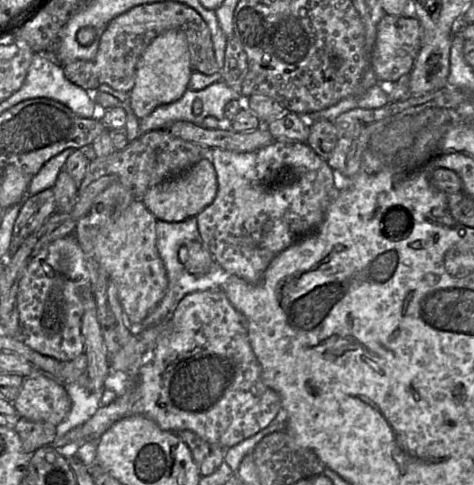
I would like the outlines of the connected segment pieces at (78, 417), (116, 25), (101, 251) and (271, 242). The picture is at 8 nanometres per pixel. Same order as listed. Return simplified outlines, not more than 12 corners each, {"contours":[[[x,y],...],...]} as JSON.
{"contours":[[[62,384],[71,409],[57,435],[81,426],[101,407],[101,393]],[[176,1],[134,6],[103,32],[92,60],[62,64],[93,94],[130,92],[154,38],[185,33],[193,71],[219,71],[210,30]],[[142,199],[97,235],[98,259],[129,325],[168,278],[156,217]],[[306,142],[210,150],[196,216],[228,275],[258,283],[321,225],[340,177]]]}

